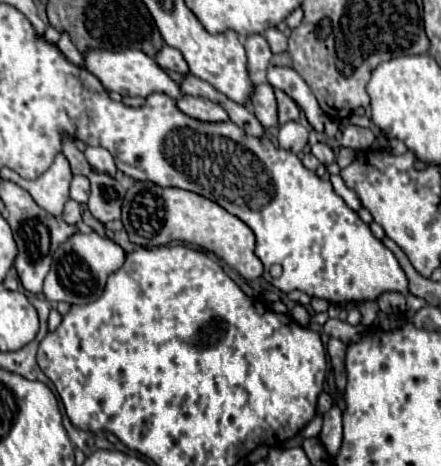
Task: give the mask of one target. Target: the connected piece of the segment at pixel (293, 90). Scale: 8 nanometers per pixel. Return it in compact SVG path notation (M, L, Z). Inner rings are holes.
M270 66L268 68L268 82L274 88L284 90L290 98L294 98L294 102L298 102L298 106L304 110L304 114L314 130L318 130L318 132L324 130L324 114L322 114L314 94L310 92L308 84L302 80L302 76L294 68Z

